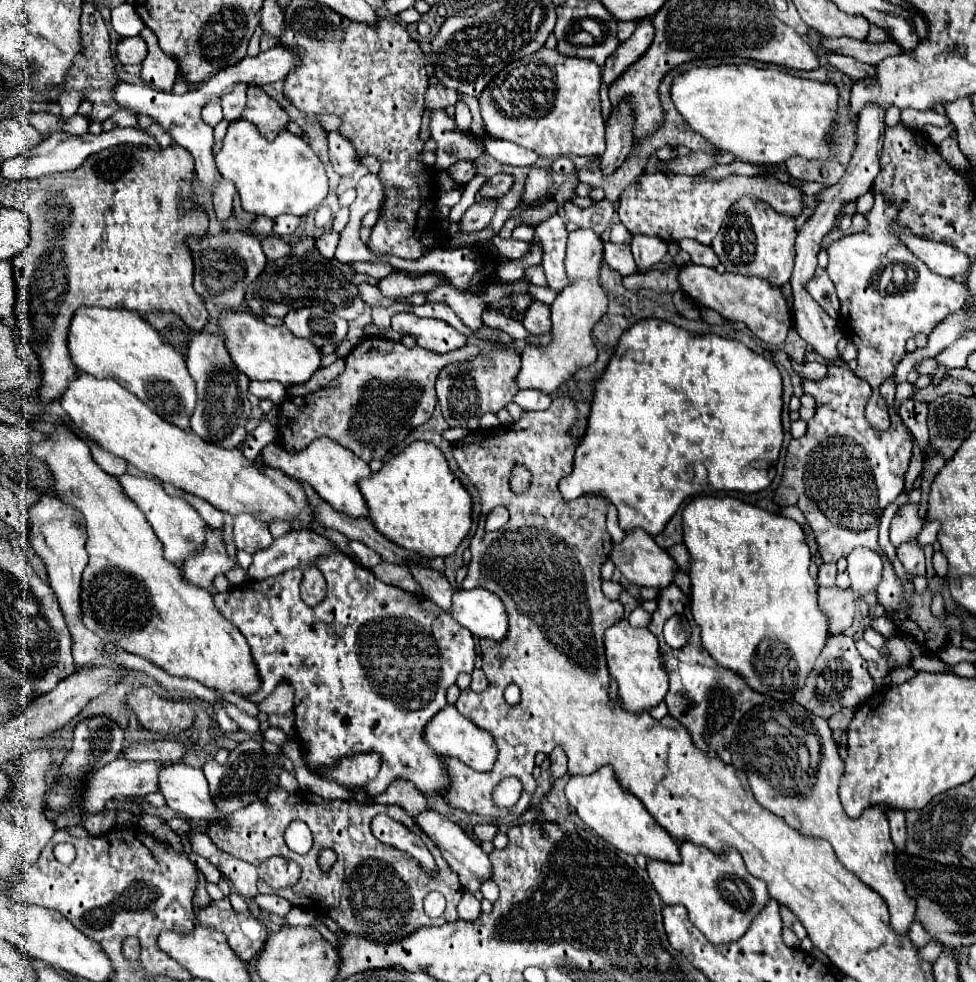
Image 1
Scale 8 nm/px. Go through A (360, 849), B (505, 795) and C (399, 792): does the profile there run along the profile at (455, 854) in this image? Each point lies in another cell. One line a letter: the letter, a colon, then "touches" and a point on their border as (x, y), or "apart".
A: touches (451, 868)
B: apart
C: touches (420, 811)

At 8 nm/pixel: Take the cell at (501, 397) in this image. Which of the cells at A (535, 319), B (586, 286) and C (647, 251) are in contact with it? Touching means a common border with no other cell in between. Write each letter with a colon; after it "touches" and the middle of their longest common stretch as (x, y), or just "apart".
A: apart
B: touches (517, 373)
C: apart

